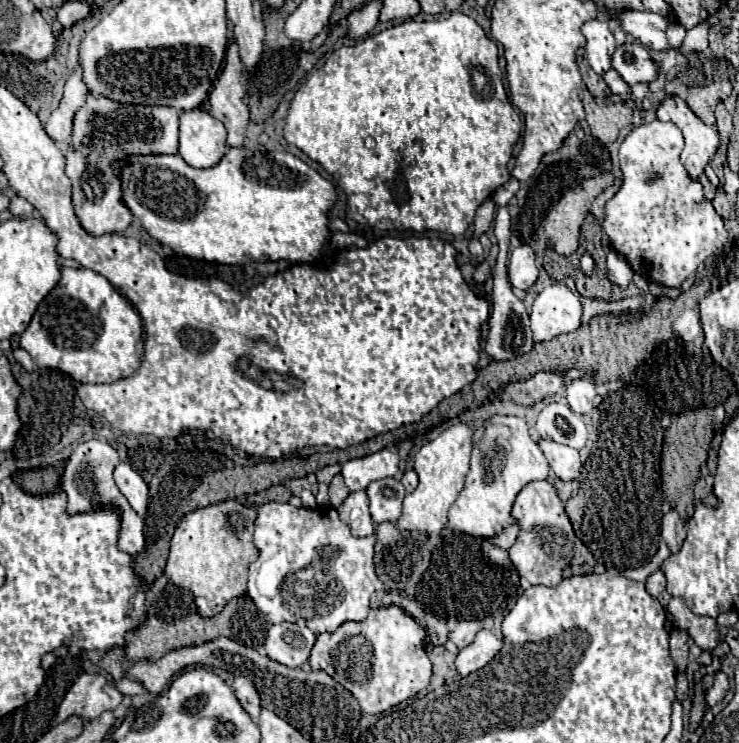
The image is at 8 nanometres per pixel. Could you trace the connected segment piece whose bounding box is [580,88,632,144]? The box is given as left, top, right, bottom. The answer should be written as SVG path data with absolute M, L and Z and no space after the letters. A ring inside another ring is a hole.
M582 88L580 92L584 110L586 110L586 122L590 126L590 132L600 142L608 144L618 138L620 128L632 124L632 108L628 104L596 104L592 94Z

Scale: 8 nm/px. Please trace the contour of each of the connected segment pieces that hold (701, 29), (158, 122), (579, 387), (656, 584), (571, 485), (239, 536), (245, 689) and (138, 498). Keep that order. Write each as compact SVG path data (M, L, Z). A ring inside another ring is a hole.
M702 22L702 26L694 26L694 30L686 32L686 38L680 46L680 54L694 54L704 52L708 48L708 24Z
M90 92L86 94L86 104L74 114L72 140L66 150L66 176L72 180L72 200L76 214L82 226L90 234L118 234L124 232L132 220L132 210L124 204L122 196L122 168L128 164L132 156L148 156L148 154L176 154L178 152L178 118L180 110L170 106L142 106L142 104L120 104L112 98L100 96L94 98Z
M574 380L566 388L566 400L568 400L572 412L576 412L576 414L590 412L594 408L592 406L594 396L596 396L596 390L594 390L594 382L590 382L590 380Z
M654 572L646 582L646 590L650 596L658 596L660 592L664 592L664 588L666 588L666 578L662 572Z
M550 476L548 480L554 484L554 488L556 488L556 492L558 492L558 496L560 496L560 500L562 500L562 502L566 502L568 498L571 498L577 494L580 488L580 483L578 480L570 480L570 482L564 482L564 480L556 478L556 476Z
M224 500L206 508L192 510L180 518L170 540L170 556L164 572L168 578L194 594L202 616L218 614L230 598L246 594L248 566L258 558L252 544L256 508L246 508L236 500Z
M238 676L238 678L234 678L232 688L234 688L234 692L236 692L236 698L242 702L244 710L246 710L254 720L258 720L260 710L262 710L262 702L260 702L258 690L254 688L252 680L246 678L246 676Z
M120 462L114 470L114 480L116 480L116 486L120 488L120 492L124 494L124 498L130 502L132 510L138 516L144 516L146 508L148 508L148 486L142 480L142 476L138 472L134 472L130 464Z

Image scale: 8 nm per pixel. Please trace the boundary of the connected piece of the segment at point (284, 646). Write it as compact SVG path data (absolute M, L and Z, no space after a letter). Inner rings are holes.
M282 622L282 624L274 624L268 630L264 646L266 646L268 658L284 666L298 668L308 660L316 638L318 634L306 626Z

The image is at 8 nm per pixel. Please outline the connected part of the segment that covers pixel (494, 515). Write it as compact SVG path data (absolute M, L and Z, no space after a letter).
M492 416L474 434L470 472L466 476L464 490L450 506L448 526L456 532L480 538L492 538L494 534L500 534L508 524L516 522L510 516L510 510L518 492L528 482L546 480L546 476L548 462L538 444L530 438L526 422L516 416Z

